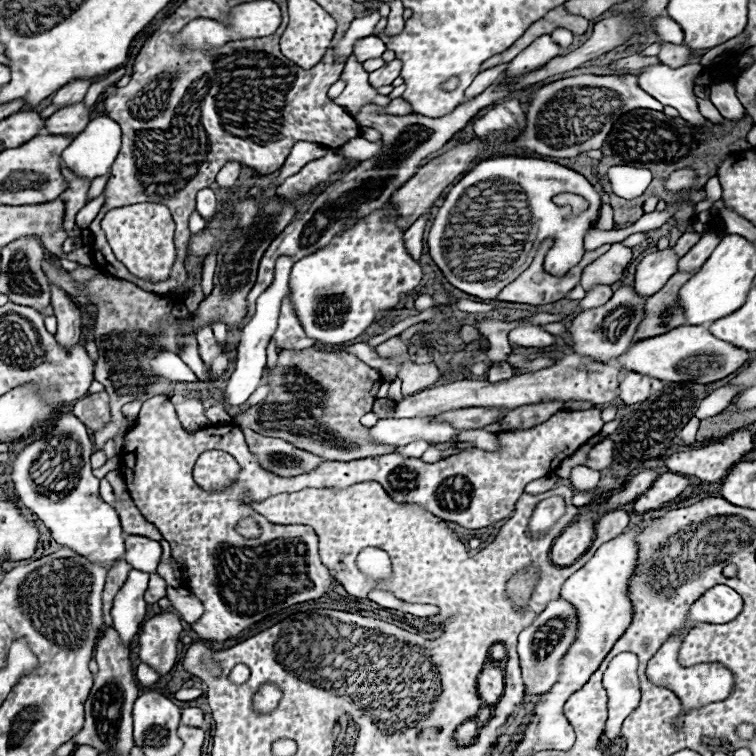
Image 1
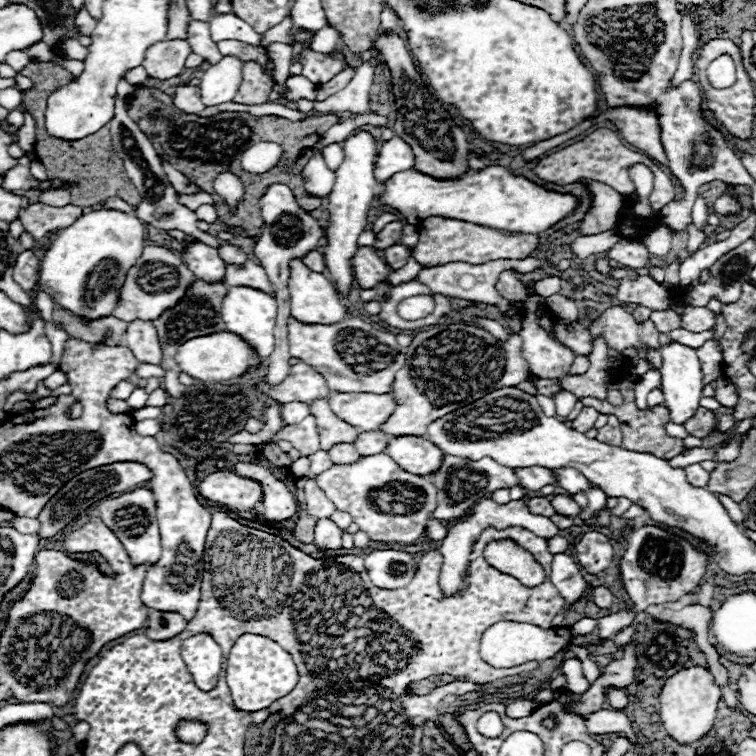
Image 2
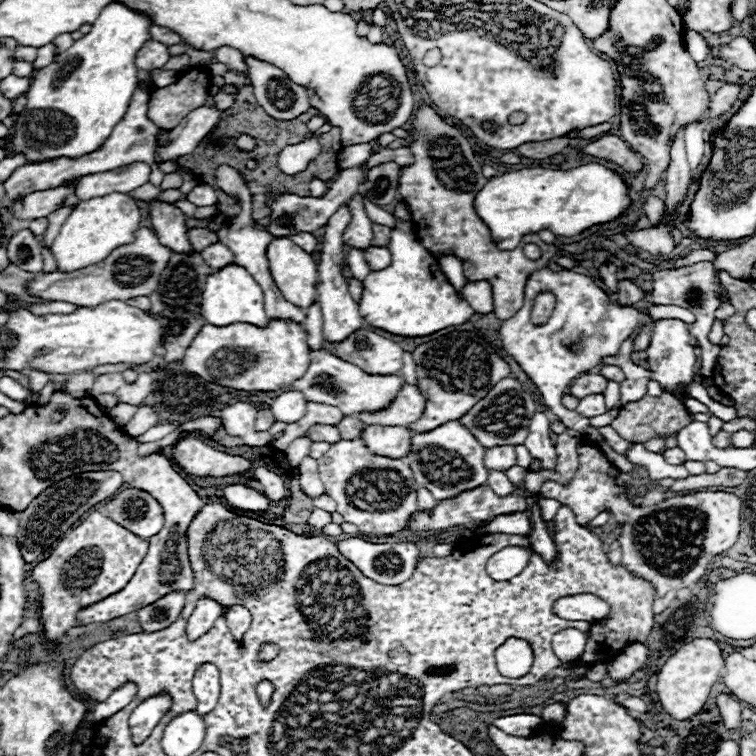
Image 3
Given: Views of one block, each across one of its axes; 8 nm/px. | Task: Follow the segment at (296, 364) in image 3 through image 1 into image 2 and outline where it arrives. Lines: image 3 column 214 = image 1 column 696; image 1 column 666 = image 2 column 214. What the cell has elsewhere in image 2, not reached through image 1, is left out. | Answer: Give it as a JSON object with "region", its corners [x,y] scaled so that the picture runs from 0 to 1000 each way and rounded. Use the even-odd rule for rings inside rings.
{"region":[[[283,439],[275,444],[254,447],[235,460],[233,476],[235,476],[235,484],[241,492],[246,492],[249,497],[262,500],[267,505],[310,503],[310,500],[323,497],[331,484],[347,479],[347,474],[339,468],[339,463],[325,450],[320,450],[317,444],[312,444],[307,439]]]}

